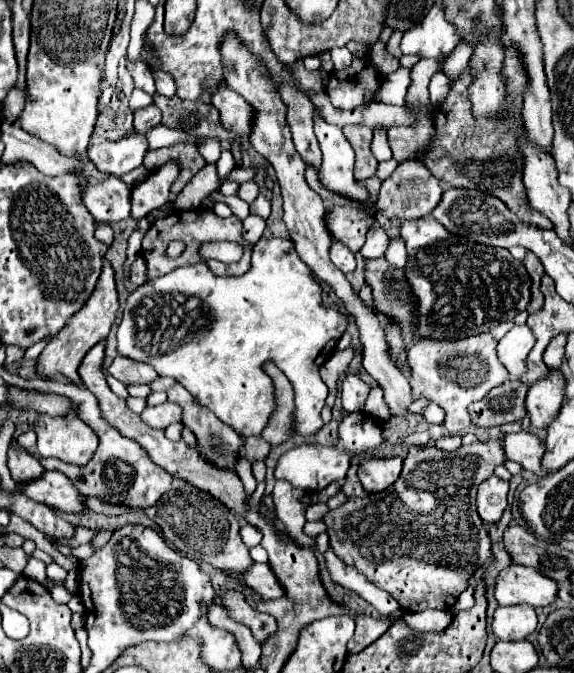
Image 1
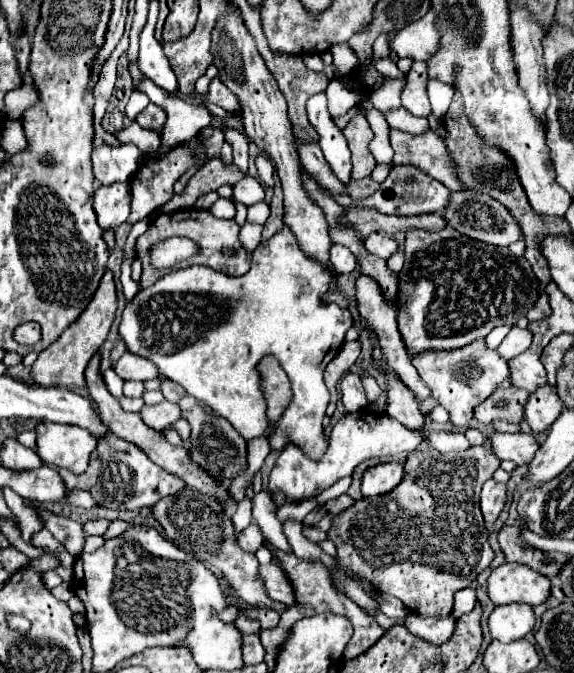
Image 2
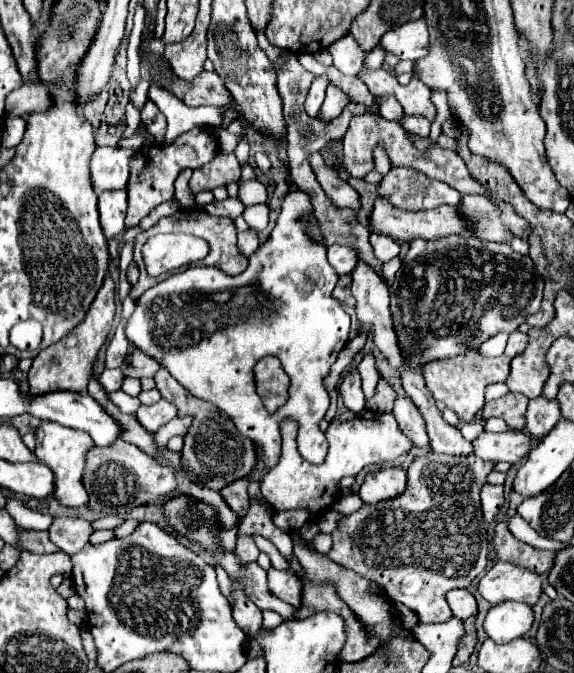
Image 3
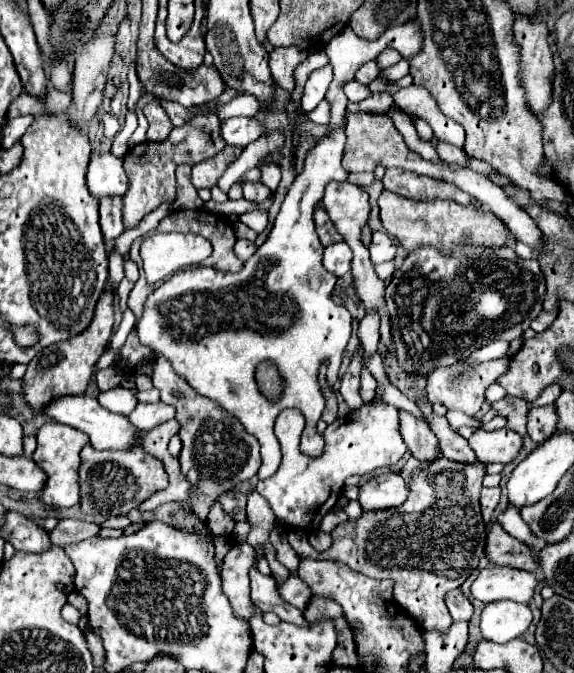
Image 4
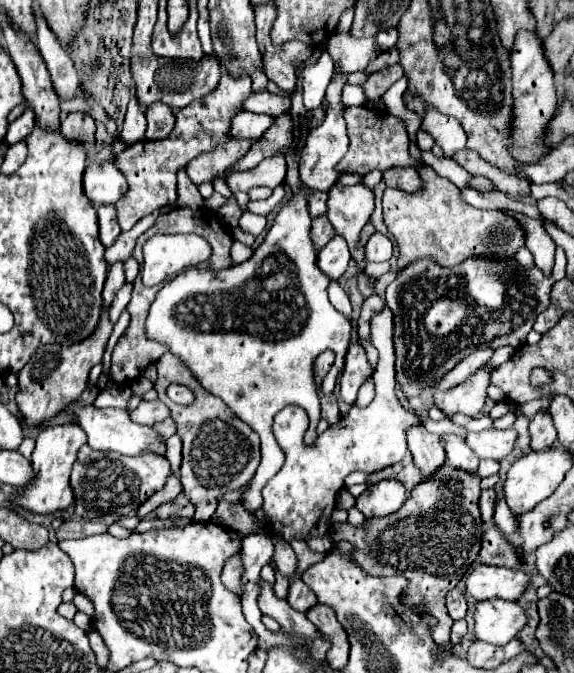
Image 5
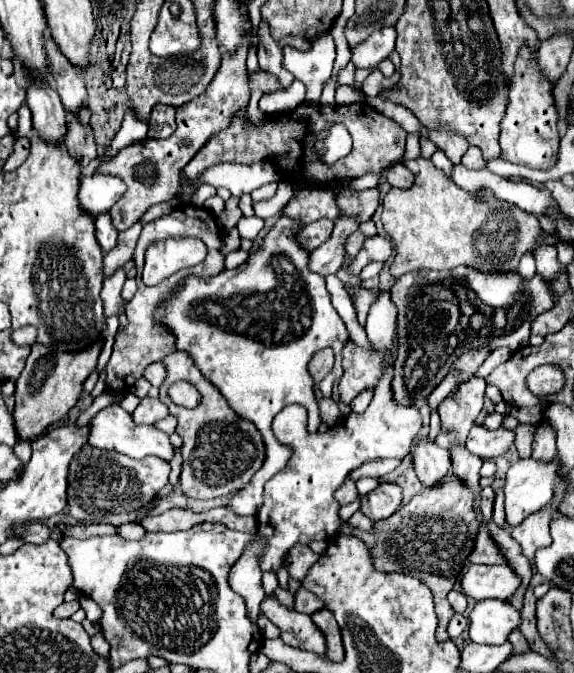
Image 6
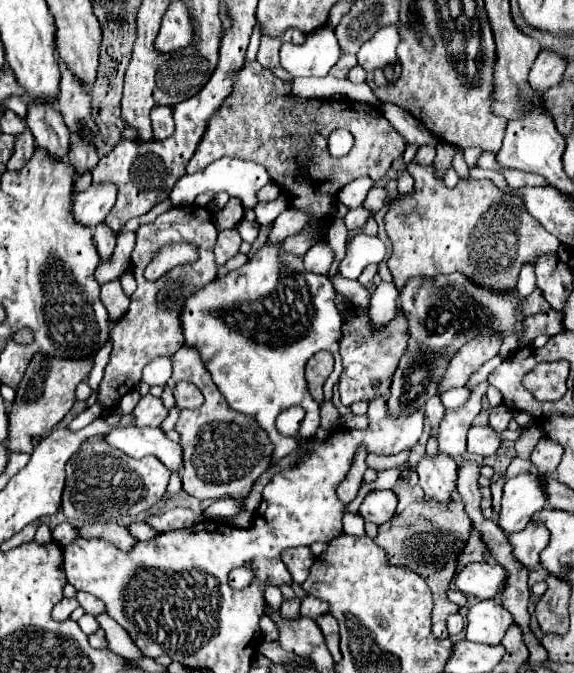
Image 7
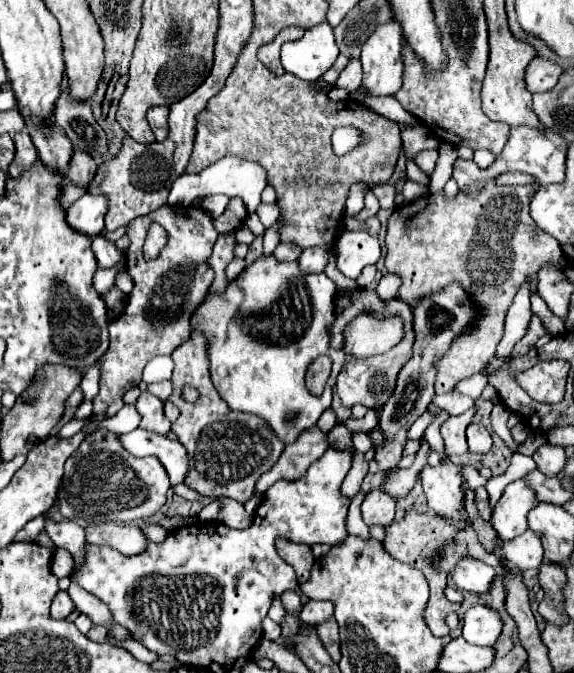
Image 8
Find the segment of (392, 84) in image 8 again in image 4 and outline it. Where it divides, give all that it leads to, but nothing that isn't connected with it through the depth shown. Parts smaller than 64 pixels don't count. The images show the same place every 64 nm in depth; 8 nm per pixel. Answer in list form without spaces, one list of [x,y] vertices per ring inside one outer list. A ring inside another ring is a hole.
[[[406,22],[400,26],[392,26],[374,42],[356,38],[352,28],[344,28],[338,36],[334,36],[326,46],[330,66],[334,68],[334,82],[330,84],[330,90],[326,94],[328,102],[332,104],[330,134],[324,140],[318,140],[316,146],[308,152],[304,170],[302,170],[302,174],[296,176],[294,184],[290,186],[266,242],[244,264],[244,270],[240,270],[236,274],[228,274],[228,272],[224,274],[216,268],[198,266],[198,268],[190,268],[190,270],[184,270],[184,272],[170,276],[166,282],[162,282],[146,298],[144,312],[134,324],[134,332],[140,340],[140,344],[154,350],[156,356],[166,358],[172,364],[174,372],[180,378],[184,378],[198,394],[218,402],[226,412],[230,412],[234,418],[240,420],[240,424],[244,426],[244,430],[248,434],[258,438],[260,448],[262,448],[260,450],[262,452],[262,466],[258,470],[260,480],[272,476],[276,472],[276,468],[280,466],[282,456],[280,456],[278,438],[274,434],[274,422],[276,422],[278,412],[282,412],[286,408],[300,410],[304,420],[306,420],[306,428],[304,428],[302,440],[300,440],[300,450],[306,456],[314,456],[314,458],[324,452],[324,438],[316,432],[316,422],[320,420],[324,406],[326,406],[320,384],[318,384],[318,370],[320,370],[322,362],[328,362],[328,380],[336,380],[338,370],[340,370],[340,362],[342,362],[342,352],[350,340],[350,312],[344,306],[338,306],[330,298],[338,278],[332,276],[322,264],[324,246],[314,230],[314,220],[312,220],[314,206],[322,200],[324,184],[328,180],[346,180],[348,178],[348,172],[340,164],[342,152],[344,152],[344,140],[346,140],[342,120],[344,120],[344,110],[348,104],[348,98],[342,92],[342,84],[352,80],[356,70],[364,62],[376,58],[382,50],[394,48],[402,54],[402,58],[412,58],[422,50],[422,44],[424,44],[424,32],[422,32],[420,22],[418,24]],[[262,360],[276,362],[278,372],[284,376],[284,400],[280,400],[280,404],[268,404],[268,400],[264,400],[264,396],[256,388],[254,370]]]

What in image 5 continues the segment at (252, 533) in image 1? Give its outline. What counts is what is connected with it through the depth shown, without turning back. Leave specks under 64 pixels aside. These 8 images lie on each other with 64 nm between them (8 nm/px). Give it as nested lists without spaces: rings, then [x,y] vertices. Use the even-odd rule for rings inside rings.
[[[236,552],[234,556],[230,556],[224,564],[224,570],[222,570],[222,584],[226,586],[226,590],[230,590],[232,594],[236,594],[238,598],[242,598],[244,590],[242,590],[242,572],[244,572],[244,566],[242,566],[242,554]]]

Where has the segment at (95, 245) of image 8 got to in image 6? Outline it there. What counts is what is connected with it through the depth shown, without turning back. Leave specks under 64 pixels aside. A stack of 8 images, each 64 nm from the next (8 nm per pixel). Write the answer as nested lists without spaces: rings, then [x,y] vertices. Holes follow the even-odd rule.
[[[102,212],[96,218],[96,238],[98,238],[98,244],[102,246],[104,252],[108,252],[116,246],[116,236],[118,236],[118,230],[112,226],[110,212]]]

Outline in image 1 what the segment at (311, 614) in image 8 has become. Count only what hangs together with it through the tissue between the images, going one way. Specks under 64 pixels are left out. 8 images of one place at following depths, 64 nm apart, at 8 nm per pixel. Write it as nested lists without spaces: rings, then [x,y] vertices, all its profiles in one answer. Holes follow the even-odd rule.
[[[252,564],[244,572],[240,572],[238,578],[244,586],[252,588],[254,592],[258,592],[266,600],[274,600],[274,598],[282,596],[282,588],[266,564]]]

